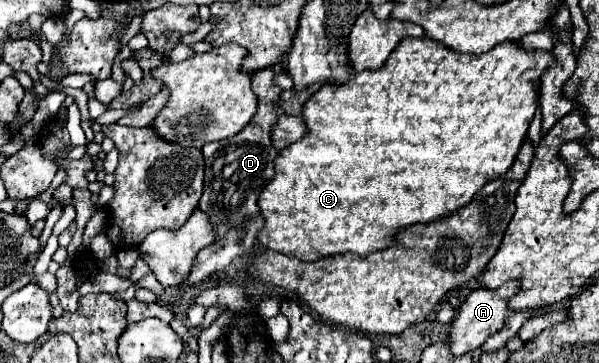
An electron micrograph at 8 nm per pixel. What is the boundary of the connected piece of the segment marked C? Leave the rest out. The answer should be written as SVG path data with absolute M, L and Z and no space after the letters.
M406 38L394 48L394 52L388 56L382 68L378 70L364 70L354 76L354 80L346 84L324 84L316 94L312 94L302 112L302 120L306 124L306 134L302 140L290 144L290 148L284 148L278 152L274 178L262 188L258 196L260 214L264 218L264 226L258 232L258 244L262 248L282 252L288 256L296 256L306 262L314 262L326 256L336 256L344 252L354 252L360 256L378 252L382 248L388 248L394 244L398 230L408 228L412 224L424 224L438 220L442 216L448 216L462 208L462 204L468 204L472 196L494 176L506 174L506 170L512 166L518 148L524 142L524 136L528 132L528 126L534 118L536 106L538 106L538 80L542 72L554 62L552 52L526 52L516 42L502 42L496 44L490 52L484 54L458 54L440 42L434 42L430 38Z

